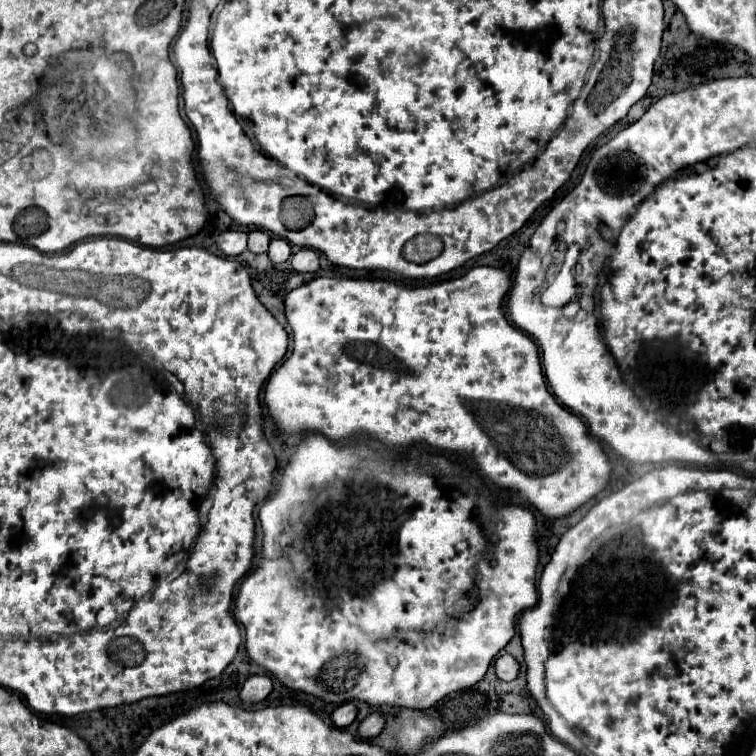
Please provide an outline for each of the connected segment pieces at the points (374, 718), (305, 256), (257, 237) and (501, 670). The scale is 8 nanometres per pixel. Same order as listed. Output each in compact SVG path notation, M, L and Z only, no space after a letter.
M370 714L370 716L366 716L366 718L360 722L360 726L358 726L358 736L360 736L362 740L370 740L370 738L378 736L382 728L384 728L384 718L382 718L380 714Z
M302 248L290 258L290 264L296 272L316 272L319 269L319 256L315 250Z
M254 230L248 234L248 250L254 254L264 254L268 250L270 244L270 236L262 230Z
M502 654L496 660L496 676L504 682L512 682L518 676L518 670L520 670L520 664L510 654Z

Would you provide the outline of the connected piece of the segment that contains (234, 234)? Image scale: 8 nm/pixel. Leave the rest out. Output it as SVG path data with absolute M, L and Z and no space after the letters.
M228 230L222 232L216 240L218 248L226 254L226 256L238 256L246 250L246 232L240 230Z

